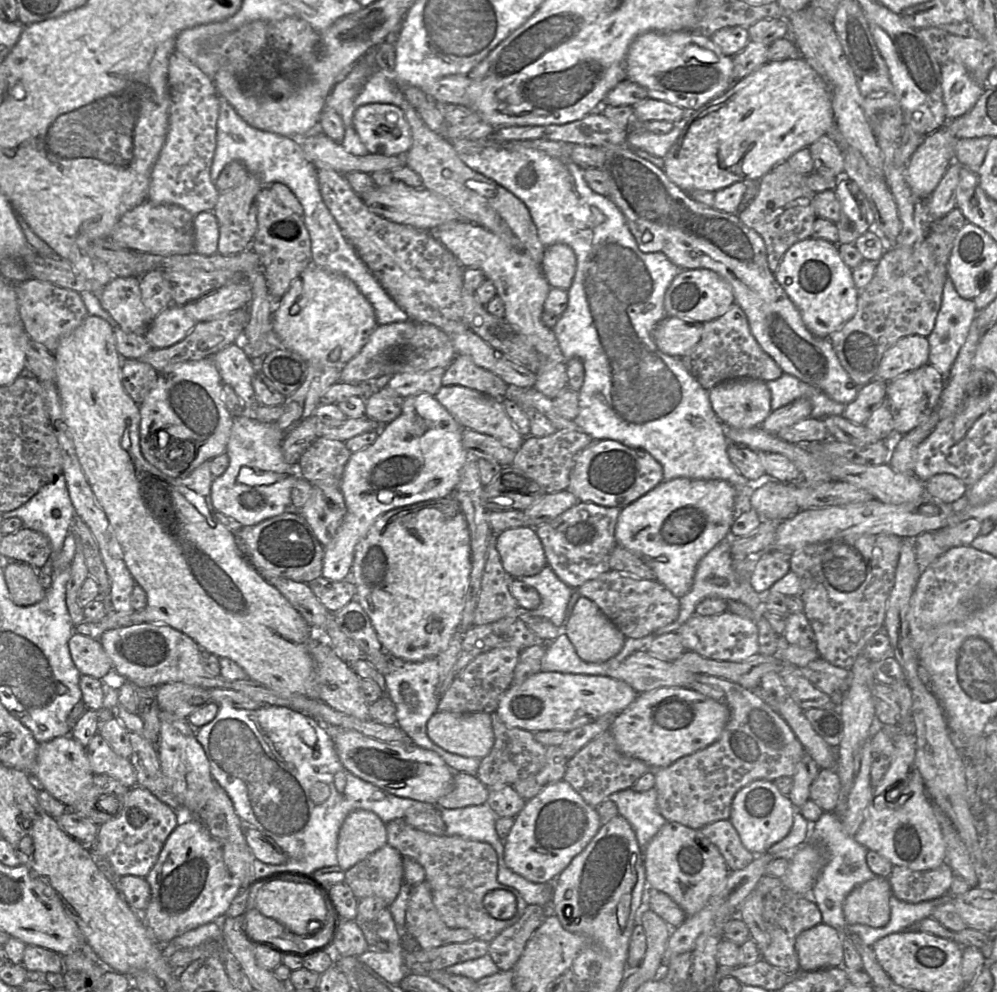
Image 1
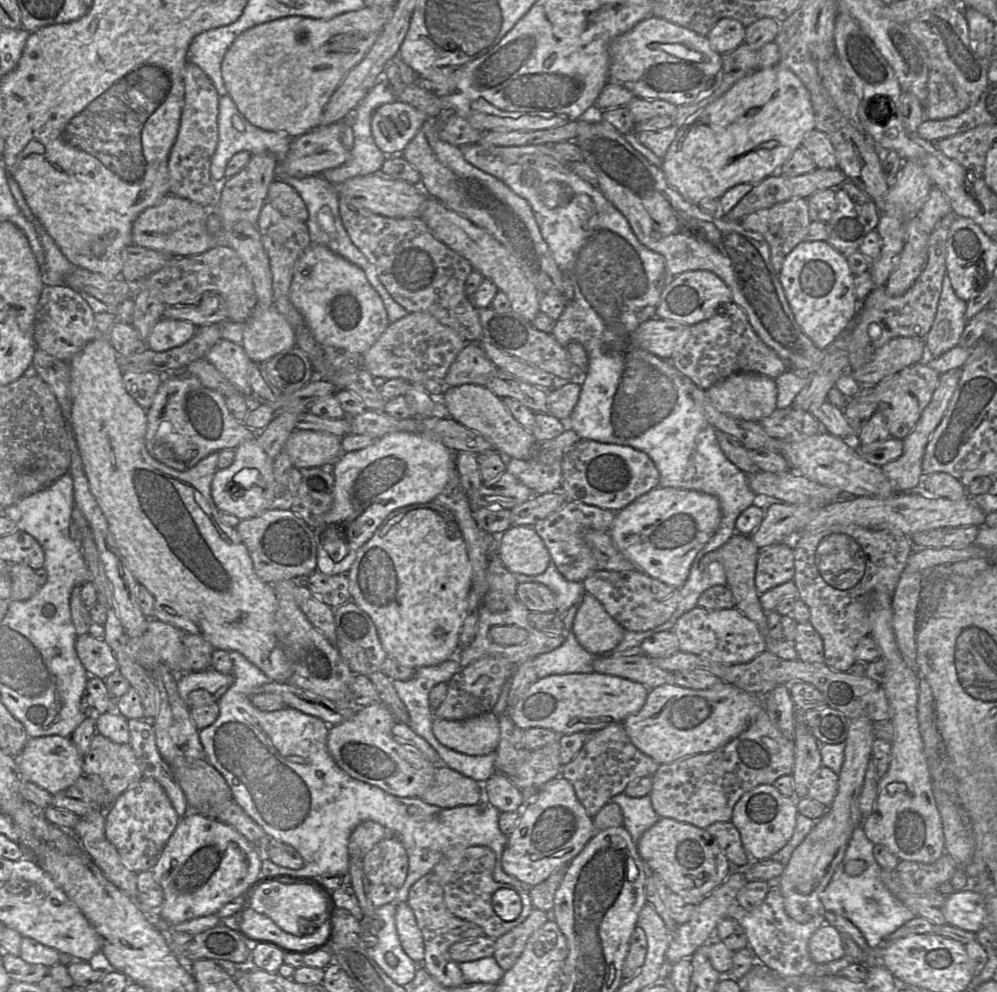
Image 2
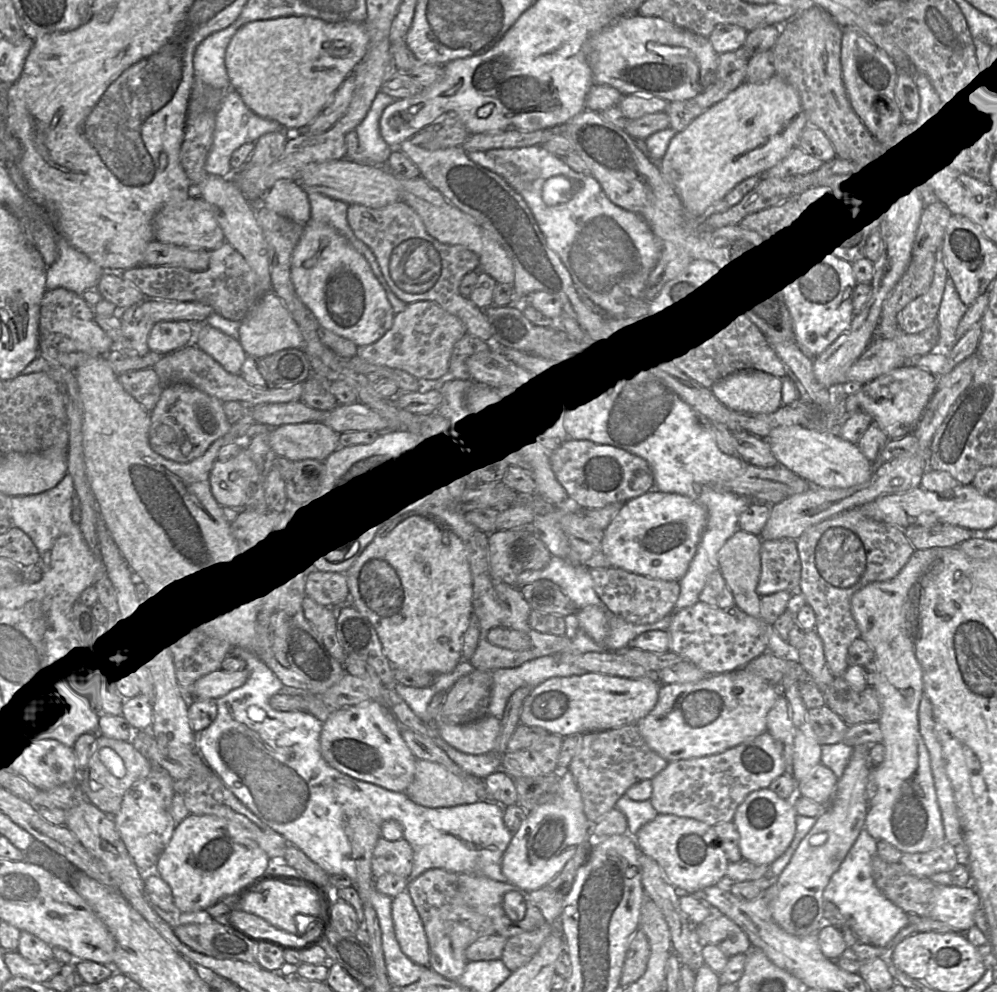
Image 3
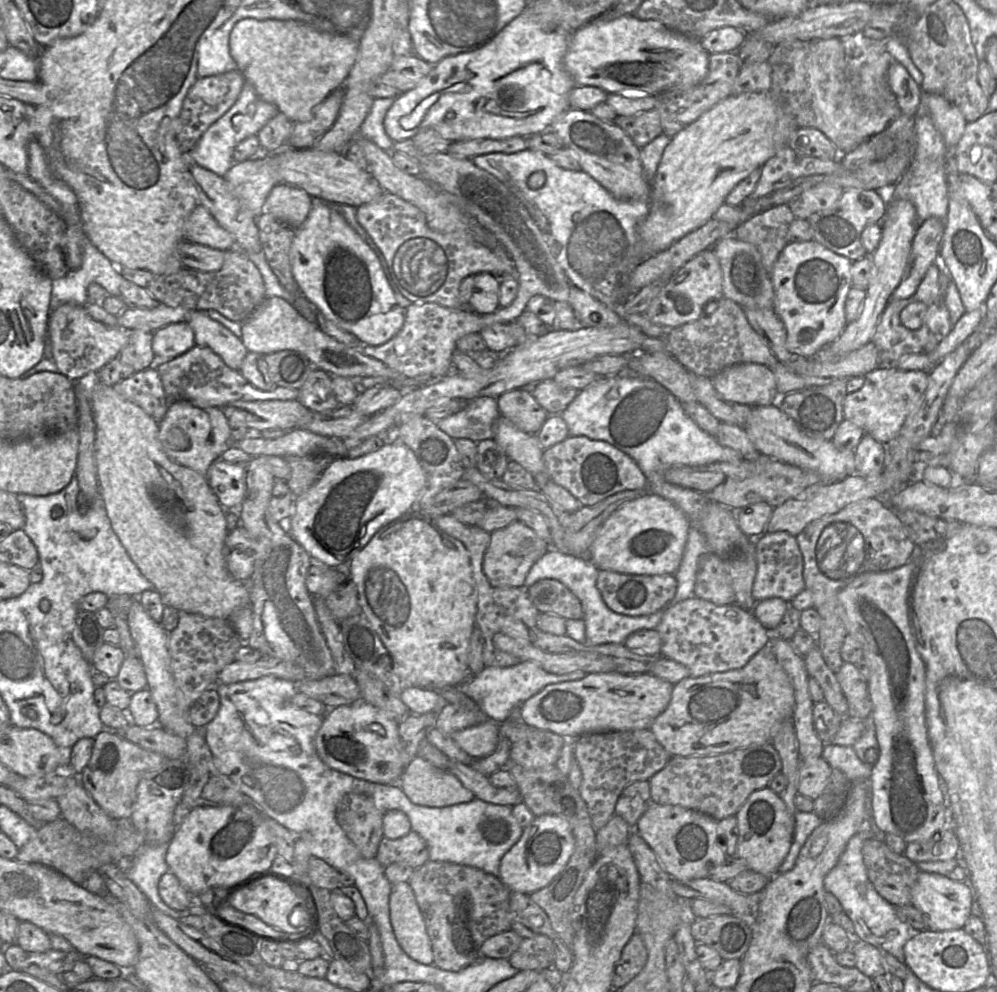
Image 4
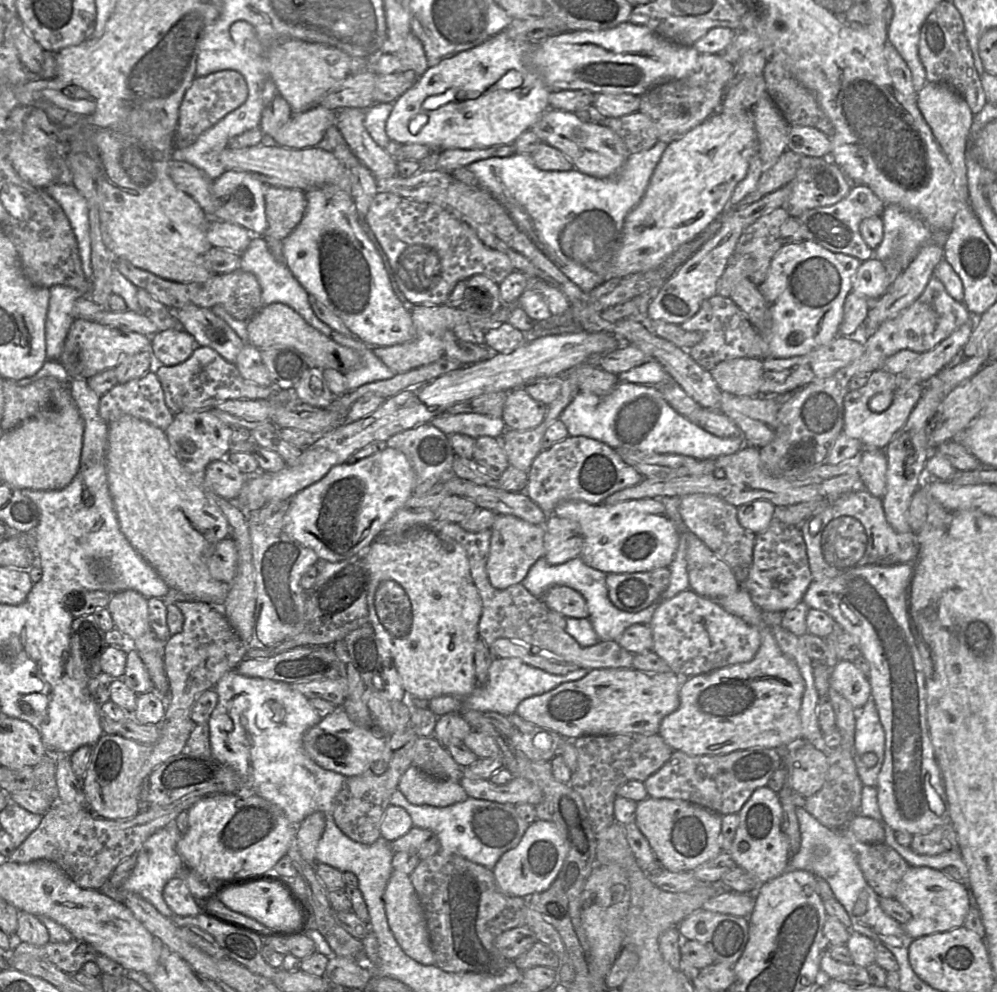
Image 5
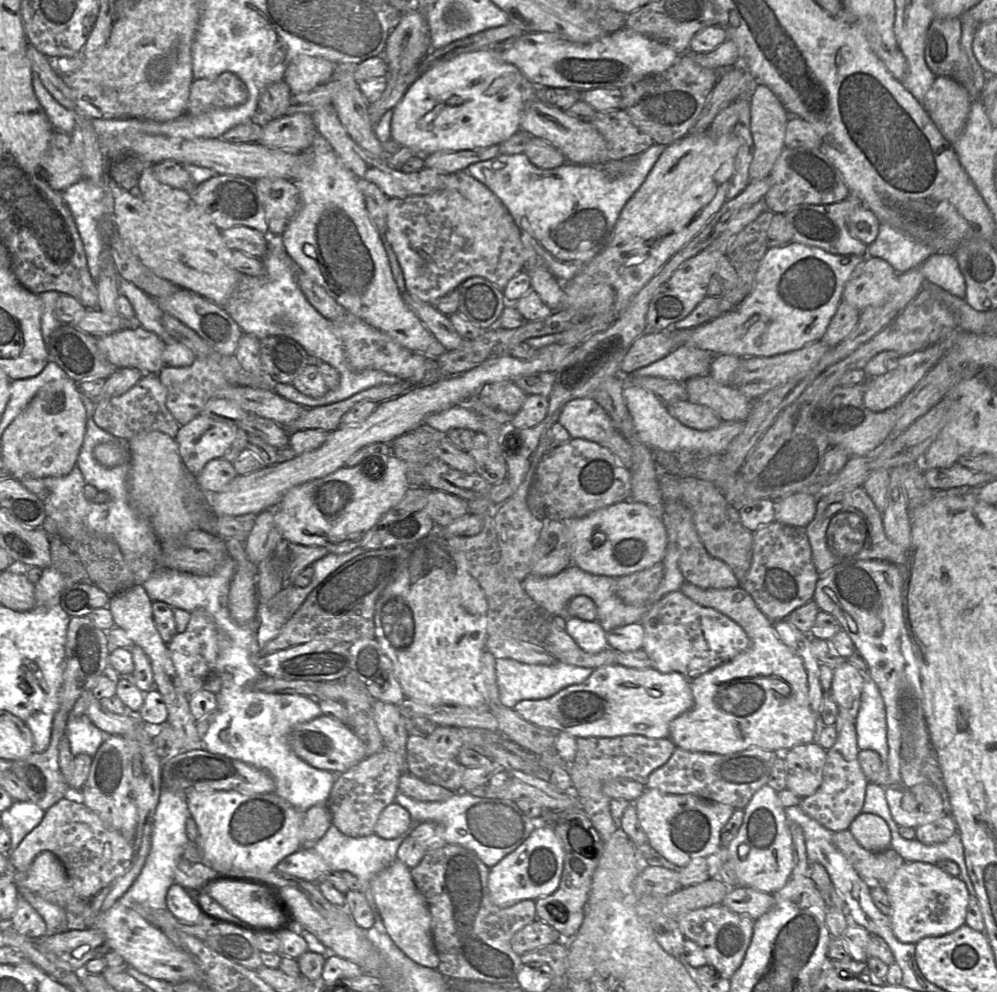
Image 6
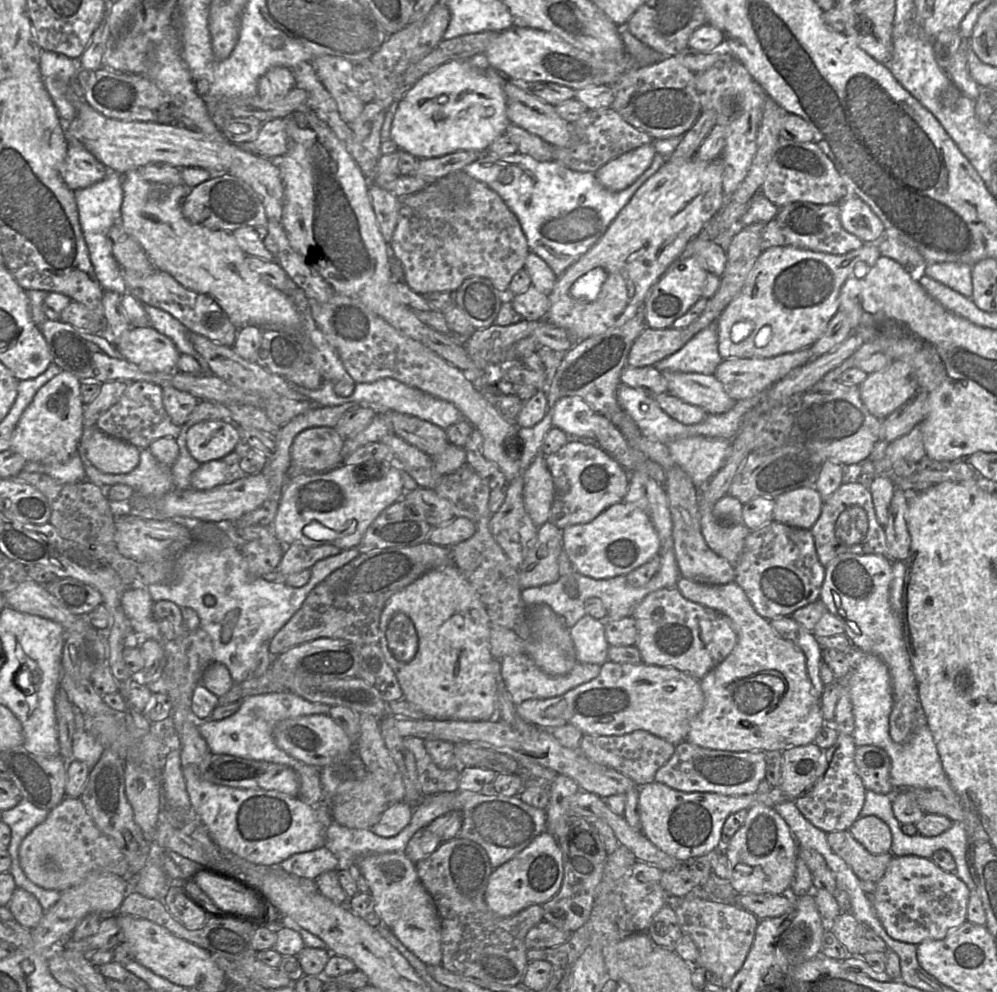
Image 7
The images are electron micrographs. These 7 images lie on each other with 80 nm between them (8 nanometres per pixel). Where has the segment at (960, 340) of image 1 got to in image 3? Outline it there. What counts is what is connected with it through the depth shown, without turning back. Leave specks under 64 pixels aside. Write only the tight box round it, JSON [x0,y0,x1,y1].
[936,274,967,351]

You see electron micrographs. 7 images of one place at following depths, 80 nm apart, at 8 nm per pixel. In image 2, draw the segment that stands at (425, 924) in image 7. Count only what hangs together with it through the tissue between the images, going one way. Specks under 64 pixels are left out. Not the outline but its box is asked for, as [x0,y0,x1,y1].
[395,902,424,964]

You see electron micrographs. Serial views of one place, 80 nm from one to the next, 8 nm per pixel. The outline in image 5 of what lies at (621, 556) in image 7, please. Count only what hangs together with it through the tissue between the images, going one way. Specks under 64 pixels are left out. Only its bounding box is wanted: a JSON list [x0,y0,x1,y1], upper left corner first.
[554,498,679,574]

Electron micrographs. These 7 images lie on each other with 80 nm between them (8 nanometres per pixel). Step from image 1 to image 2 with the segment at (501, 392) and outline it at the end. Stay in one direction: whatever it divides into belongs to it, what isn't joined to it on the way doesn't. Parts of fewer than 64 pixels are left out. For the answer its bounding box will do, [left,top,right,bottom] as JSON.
[444,342,497,387]

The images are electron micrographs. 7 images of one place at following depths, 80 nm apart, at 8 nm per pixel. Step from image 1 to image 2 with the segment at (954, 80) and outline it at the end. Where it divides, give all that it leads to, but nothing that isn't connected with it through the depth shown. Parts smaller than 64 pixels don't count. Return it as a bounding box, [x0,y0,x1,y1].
[923,70,968,120]

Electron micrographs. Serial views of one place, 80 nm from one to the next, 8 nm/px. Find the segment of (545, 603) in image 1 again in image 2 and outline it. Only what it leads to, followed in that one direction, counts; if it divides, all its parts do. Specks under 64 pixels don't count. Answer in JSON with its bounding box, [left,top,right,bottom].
[513,561,585,617]

